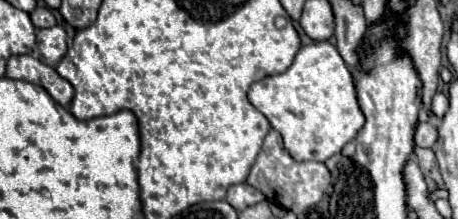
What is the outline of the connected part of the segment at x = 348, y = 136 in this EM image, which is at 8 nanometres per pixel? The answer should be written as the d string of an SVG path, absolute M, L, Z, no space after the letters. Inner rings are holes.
M315 41L311 45L301 47L293 65L285 73L269 75L249 87L249 101L269 119L271 127L281 133L285 149L295 161L325 163L329 157L341 153L343 145L353 141L365 123L365 117L357 101L357 93L355 93L353 73L347 69L337 47L331 45L329 41Z

